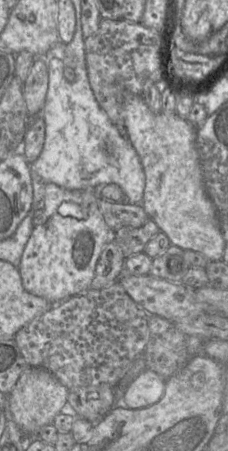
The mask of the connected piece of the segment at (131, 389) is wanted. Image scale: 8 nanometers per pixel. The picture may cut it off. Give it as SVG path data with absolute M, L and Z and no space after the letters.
M145 369L125 390L123 406L130 409L146 408L157 403L165 392L166 379Z

